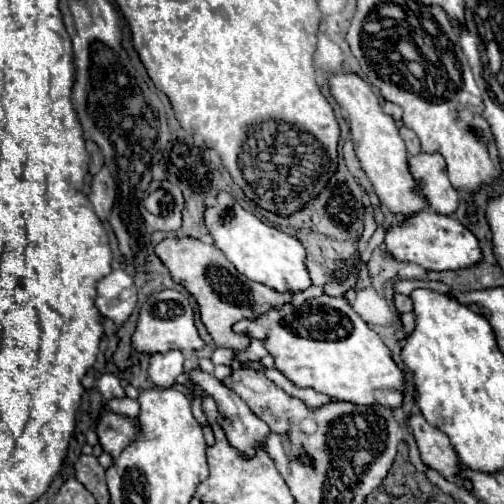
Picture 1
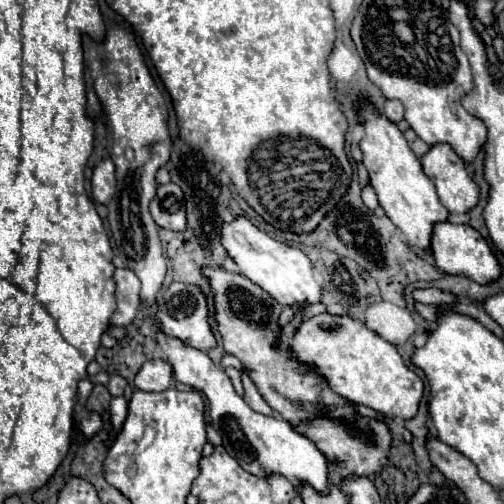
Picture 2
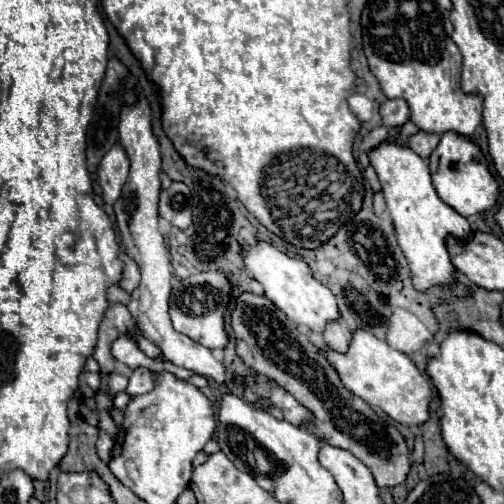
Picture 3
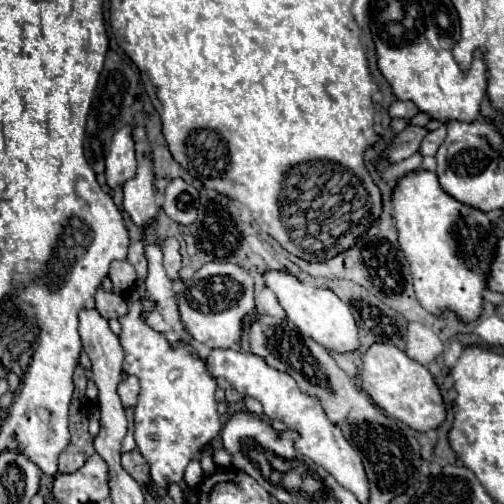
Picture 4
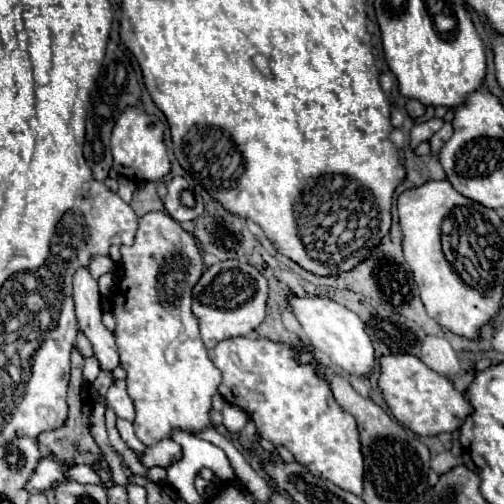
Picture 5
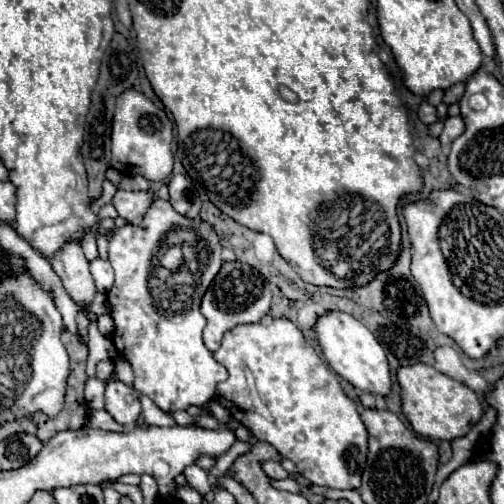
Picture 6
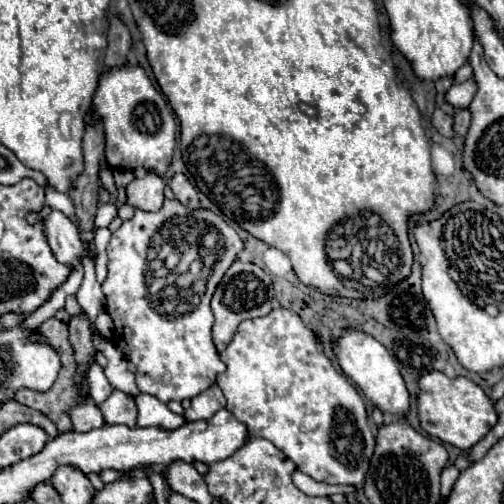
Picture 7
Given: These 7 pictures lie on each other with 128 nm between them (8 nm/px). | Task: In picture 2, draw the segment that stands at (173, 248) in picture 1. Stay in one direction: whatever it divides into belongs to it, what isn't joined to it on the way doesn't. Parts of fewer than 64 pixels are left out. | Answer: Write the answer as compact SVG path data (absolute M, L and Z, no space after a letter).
M202 266L202 276L208 280L214 292L214 310L216 310L216 324L222 336L224 350L236 356L244 366L250 368L250 378L254 380L262 398L276 410L284 420L296 424L300 420L308 420L316 414L326 414L332 418L354 420L354 410L348 406L348 400L336 396L326 380L320 380L312 368L292 360L288 348L272 348L278 340L276 322L282 312L282 304L278 304L268 292L260 286L252 284L246 276L230 272L220 266Z

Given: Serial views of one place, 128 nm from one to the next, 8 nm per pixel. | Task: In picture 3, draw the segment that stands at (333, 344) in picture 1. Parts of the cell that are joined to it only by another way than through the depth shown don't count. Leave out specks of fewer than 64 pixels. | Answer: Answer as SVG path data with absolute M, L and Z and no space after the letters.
M358 328L354 330L350 346L344 354L328 346L320 348L320 354L334 366L344 388L362 398L372 408L384 410L390 418L404 426L420 426L428 420L428 404L432 398L428 380L418 372L406 354L390 348L384 340L378 340L374 334Z

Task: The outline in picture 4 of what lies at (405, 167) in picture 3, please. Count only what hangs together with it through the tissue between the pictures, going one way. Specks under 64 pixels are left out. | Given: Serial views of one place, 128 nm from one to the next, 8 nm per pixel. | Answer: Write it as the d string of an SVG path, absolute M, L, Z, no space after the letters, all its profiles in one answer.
M430 170L402 176L394 188L392 204L398 244L410 262L420 304L432 314L440 314L448 308L466 322L478 318L482 312L482 290L486 288L488 266L496 250L496 236L488 234L488 216L450 198Z

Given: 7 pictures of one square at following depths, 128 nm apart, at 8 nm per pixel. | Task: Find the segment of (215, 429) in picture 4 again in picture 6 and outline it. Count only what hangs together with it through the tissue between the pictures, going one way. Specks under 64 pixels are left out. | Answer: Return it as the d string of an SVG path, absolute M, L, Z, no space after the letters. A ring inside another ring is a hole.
M154 200L152 202L152 206L148 208L148 212L144 214L144 224L142 226L126 224L110 240L108 254L110 254L110 264L112 264L114 272L116 272L116 282L114 282L112 290L106 294L108 296L108 304L110 304L110 316L114 318L114 324L116 324L114 334L112 334L112 342L114 342L116 350L118 350L118 354L132 364L132 370L134 370L134 388L140 394L148 396L162 412L174 414L178 410L188 410L190 406L204 406L208 400L214 398L214 390L216 390L218 382L222 382L222 380L228 378L226 368L212 358L212 352L202 342L202 330L206 326L206 320L200 314L200 298L202 298L204 290L208 288L208 284L212 282L212 278L216 276L216 272L222 266L220 250L222 248L218 244L218 236L212 230L212 226L208 226L208 224L196 224L196 222L180 216L166 200ZM174 228L190 228L190 230L200 232L200 236L206 230L204 242L206 242L206 248L208 248L210 256L208 256L206 270L200 276L200 284L198 284L194 296L190 296L190 298L174 298L172 304L158 306L158 302L154 302L154 298L152 298L152 294L148 290L148 276L152 272L152 258L158 254L158 248L160 248L162 240Z

